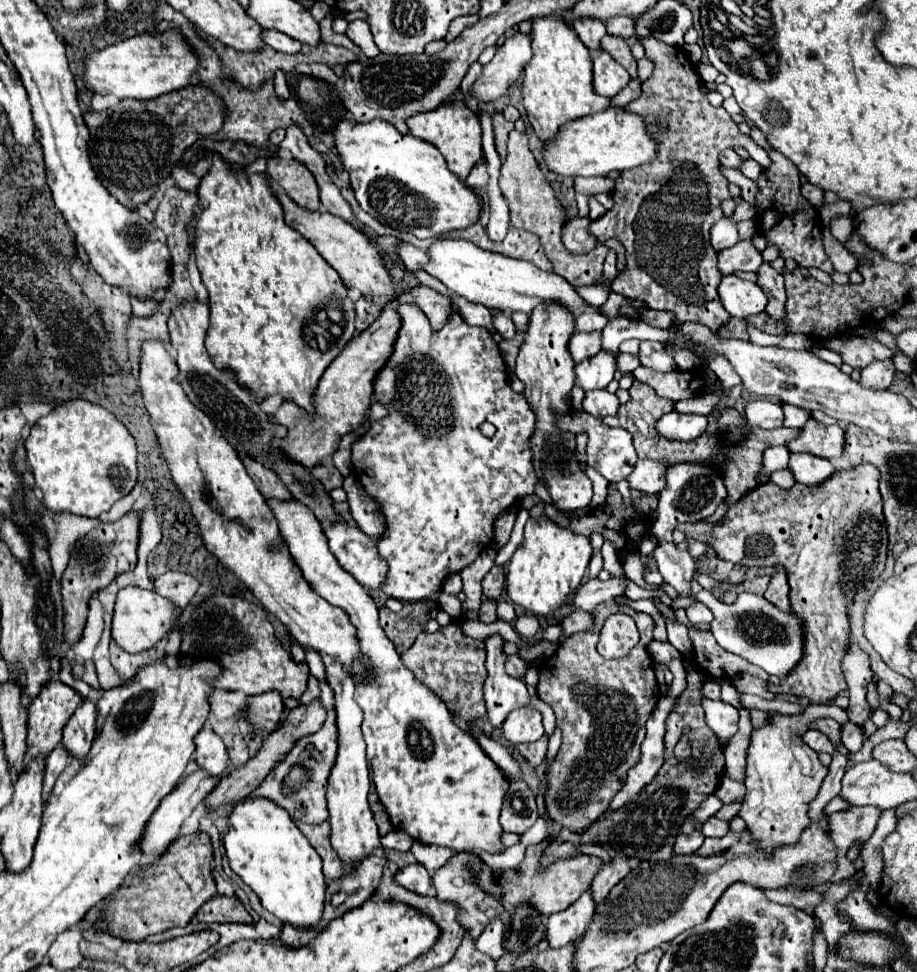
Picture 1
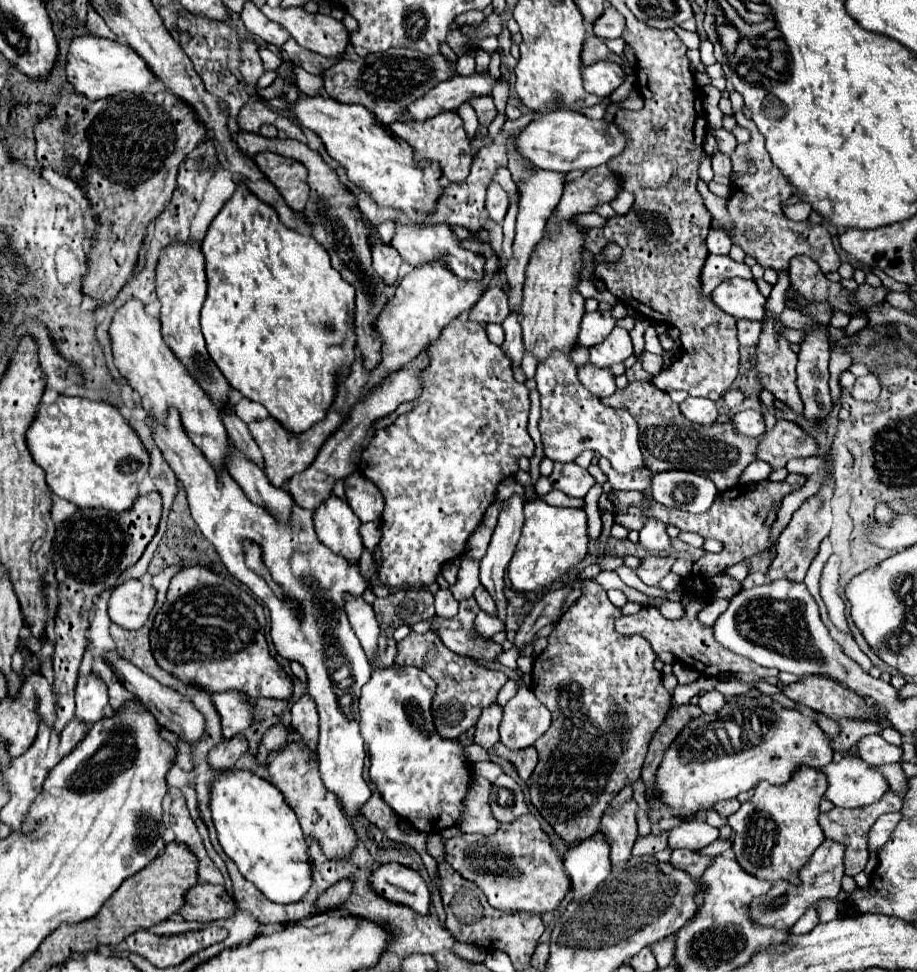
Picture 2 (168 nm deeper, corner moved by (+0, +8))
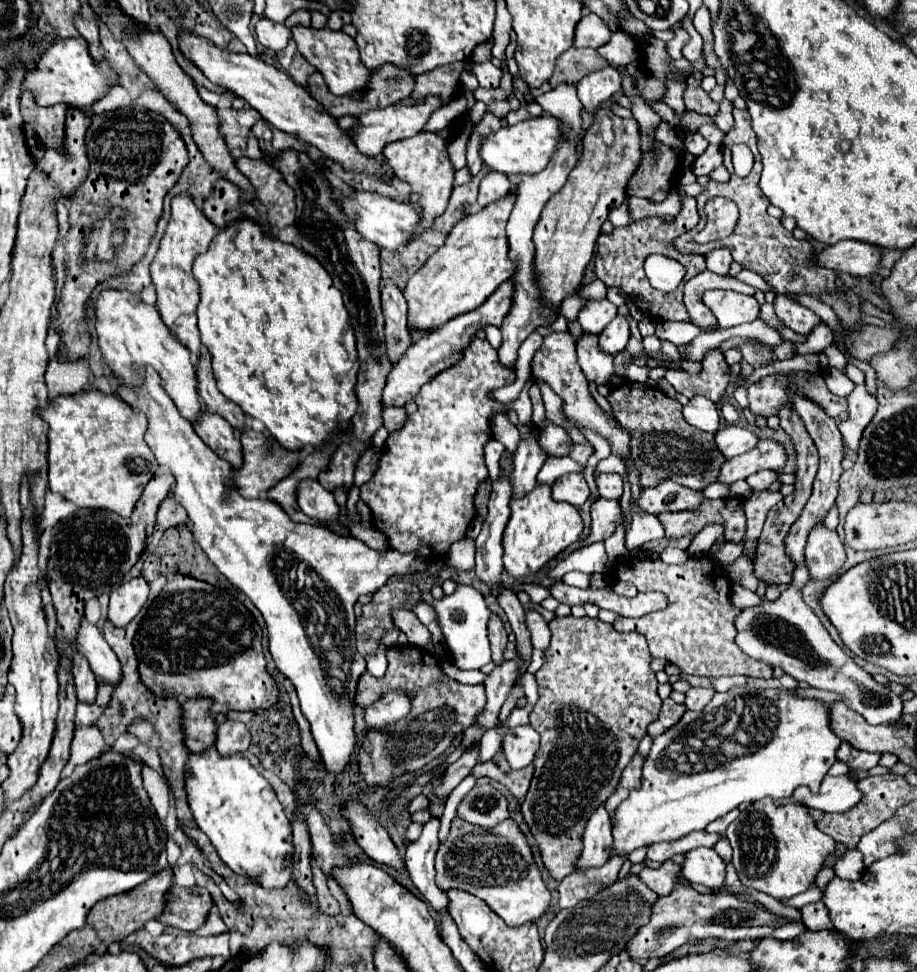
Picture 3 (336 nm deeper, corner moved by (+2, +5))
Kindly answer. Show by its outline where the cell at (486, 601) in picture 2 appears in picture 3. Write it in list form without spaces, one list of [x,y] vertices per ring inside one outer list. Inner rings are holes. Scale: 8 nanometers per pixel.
[[[491,612],[491,618],[487,622],[489,628],[489,640],[491,640],[491,650],[493,650],[493,662],[501,664],[503,662],[503,650],[507,644],[507,632],[503,628],[503,622],[495,612]]]

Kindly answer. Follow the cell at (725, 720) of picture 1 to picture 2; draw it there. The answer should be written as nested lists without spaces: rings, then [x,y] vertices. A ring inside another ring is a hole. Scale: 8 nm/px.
[[[705,693],[699,697],[699,707],[703,713],[717,713],[725,705],[725,697],[721,693]]]

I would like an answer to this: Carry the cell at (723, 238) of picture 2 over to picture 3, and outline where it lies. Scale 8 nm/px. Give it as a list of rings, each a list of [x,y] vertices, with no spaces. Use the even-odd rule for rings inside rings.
[[[717,248],[717,250],[713,250],[713,252],[707,254],[707,268],[711,272],[727,274],[731,262],[733,262],[733,258],[731,258],[731,252],[727,248]]]

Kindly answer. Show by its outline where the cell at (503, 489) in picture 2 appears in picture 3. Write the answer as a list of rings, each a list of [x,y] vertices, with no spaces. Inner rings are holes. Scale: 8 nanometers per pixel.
[[[491,440],[487,446],[485,446],[485,464],[487,464],[487,470],[489,470],[489,480],[491,482],[497,482],[501,478],[501,470],[499,470],[499,460],[501,460],[501,454],[505,452],[503,444],[497,442],[497,440]]]

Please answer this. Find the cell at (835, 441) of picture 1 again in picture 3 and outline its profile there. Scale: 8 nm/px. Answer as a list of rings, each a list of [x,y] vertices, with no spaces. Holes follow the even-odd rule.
[[[763,438],[763,440],[759,440],[759,446],[755,446],[751,452],[727,460],[719,474],[719,482],[733,484],[737,480],[745,480],[747,476],[751,476],[759,470],[765,470],[765,468],[779,470],[785,464],[787,464],[785,446],[771,438]]]

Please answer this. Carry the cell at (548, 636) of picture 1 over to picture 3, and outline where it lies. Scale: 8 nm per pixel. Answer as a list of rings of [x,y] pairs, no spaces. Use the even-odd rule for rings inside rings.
[[[459,584],[457,590],[451,596],[445,596],[443,600],[433,600],[429,592],[423,592],[423,600],[435,606],[439,624],[445,634],[445,642],[451,648],[453,664],[457,668],[473,670],[473,668],[483,668],[485,664],[491,662],[491,648],[489,648],[489,638],[487,638],[487,618],[491,612],[479,590],[475,590],[473,586]]]

